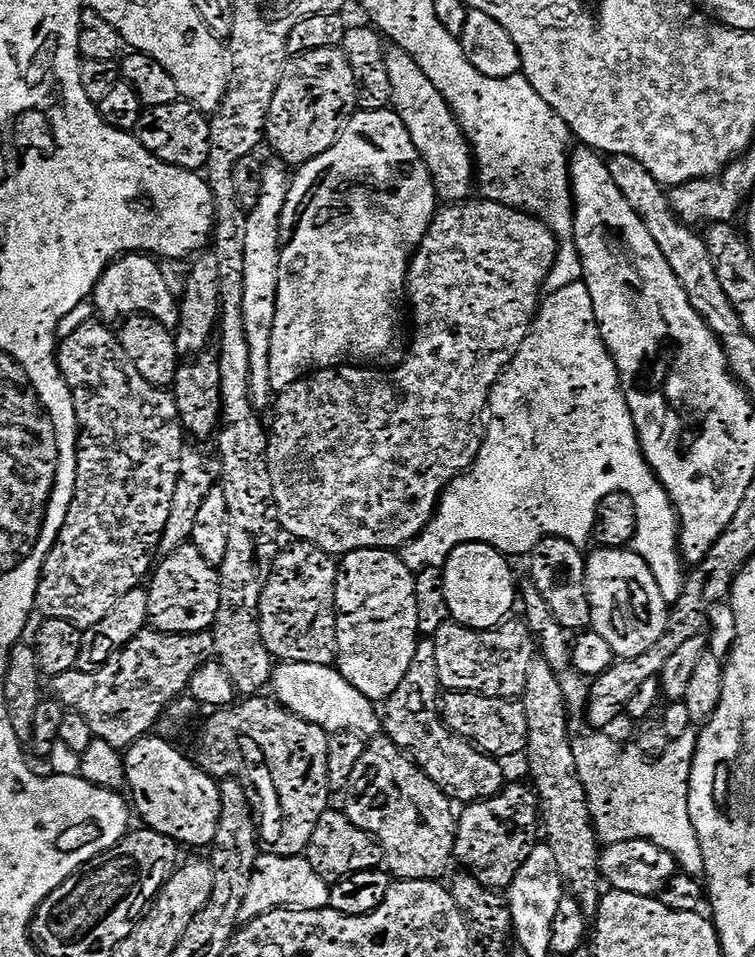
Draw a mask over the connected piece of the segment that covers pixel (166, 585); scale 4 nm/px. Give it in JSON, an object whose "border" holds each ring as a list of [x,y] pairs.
{"border":[[[190,546],[168,554],[153,574],[152,585],[147,585],[146,591],[151,627],[162,632],[207,632],[222,612],[220,573]]]}

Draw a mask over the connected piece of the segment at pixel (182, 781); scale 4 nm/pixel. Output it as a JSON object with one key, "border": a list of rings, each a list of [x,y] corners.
{"border":[[[156,735],[135,740],[123,753],[126,788],[132,791],[131,807],[149,829],[169,836],[181,845],[211,845],[220,821],[217,781],[199,767],[195,768],[174,745],[163,740],[163,735]]]}

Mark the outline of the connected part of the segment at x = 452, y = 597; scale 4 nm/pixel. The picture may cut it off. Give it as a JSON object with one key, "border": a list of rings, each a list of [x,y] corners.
{"border":[[[465,542],[458,545],[457,548],[449,554],[443,566],[443,589],[445,596],[445,606],[448,607],[448,615],[455,623],[464,625],[465,628],[496,628],[499,624],[503,624],[505,620],[509,619],[512,607],[516,604],[516,584],[512,581],[512,568],[508,565],[509,557],[505,553],[499,552],[497,548],[492,548],[488,544],[478,544],[475,542]]]}

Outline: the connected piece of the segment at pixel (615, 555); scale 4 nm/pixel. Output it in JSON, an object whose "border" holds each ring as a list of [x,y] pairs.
{"border":[[[597,547],[595,551],[592,557],[587,557],[583,565],[583,588],[586,593],[591,631],[596,632],[605,640],[613,657],[620,660],[634,659],[644,654],[646,650],[650,650],[666,629],[663,623],[660,625],[658,617],[647,616],[648,607],[652,604],[652,594],[654,598],[653,589],[650,587],[653,583],[652,572],[643,558],[633,550]]]}

